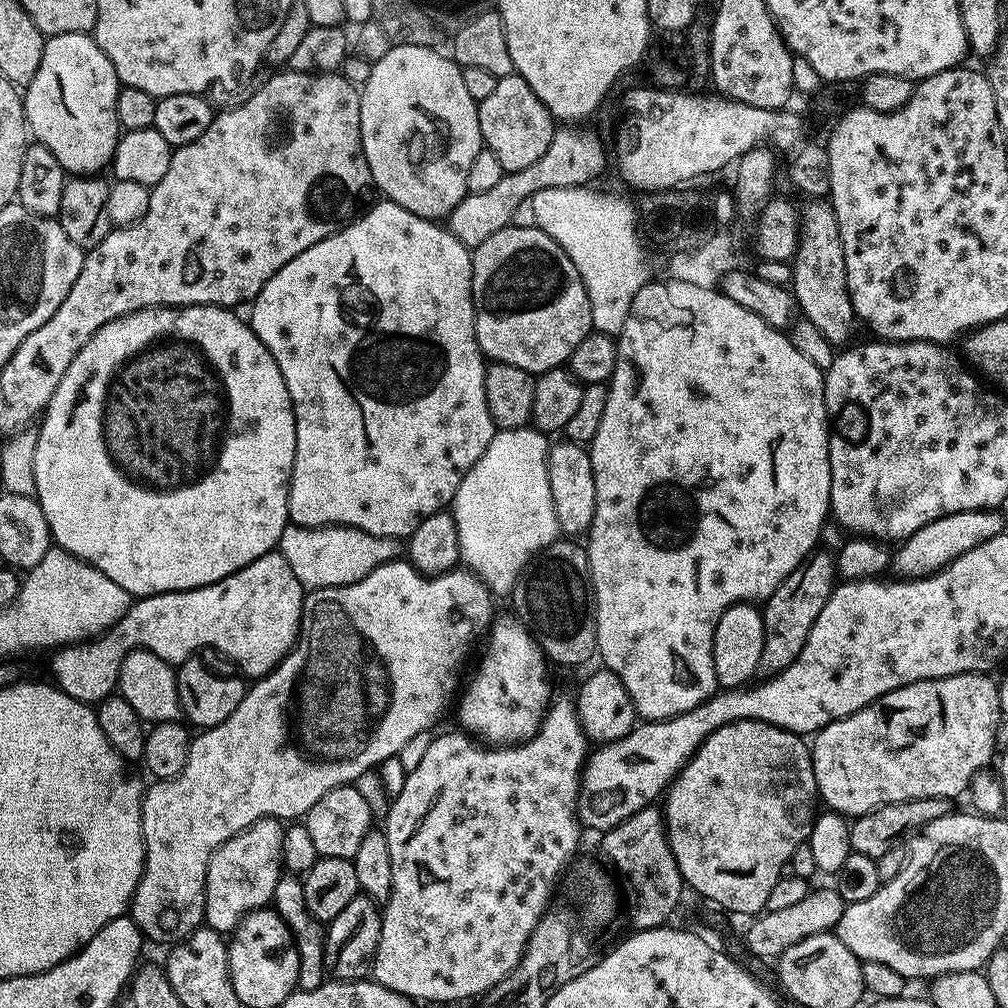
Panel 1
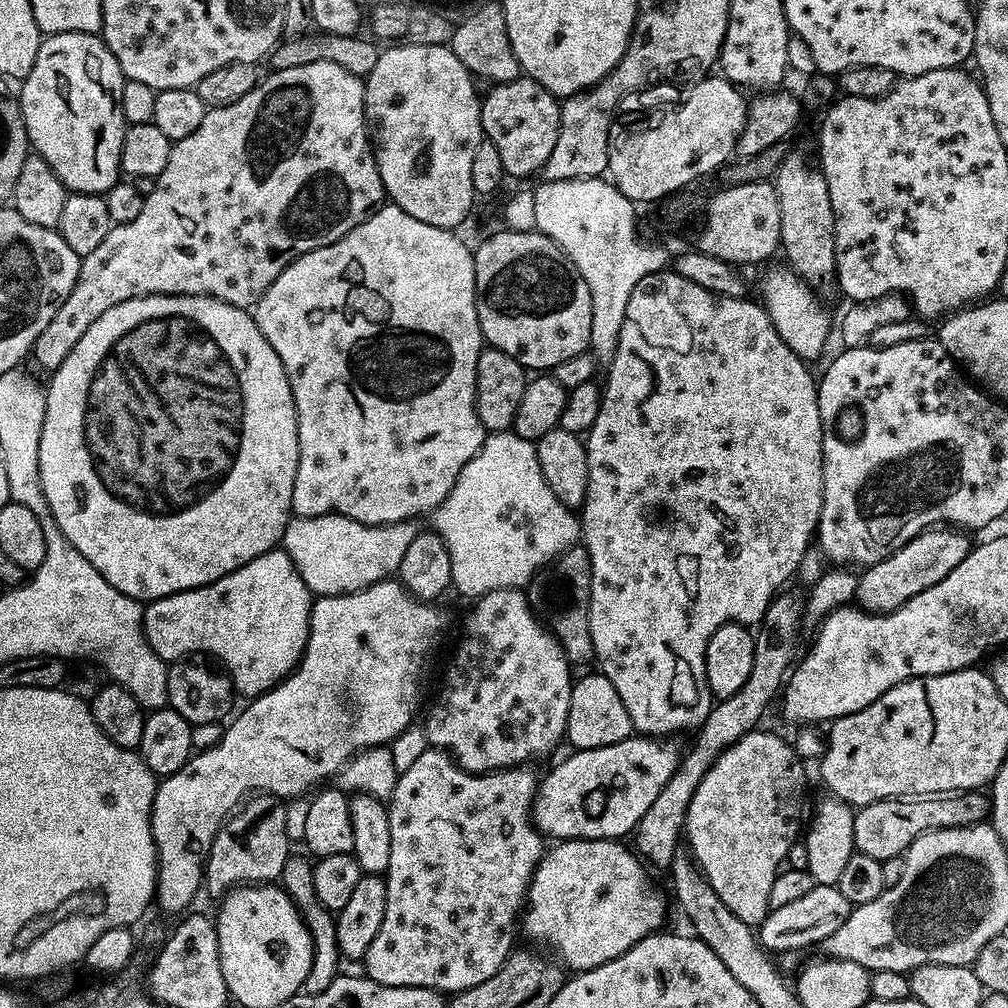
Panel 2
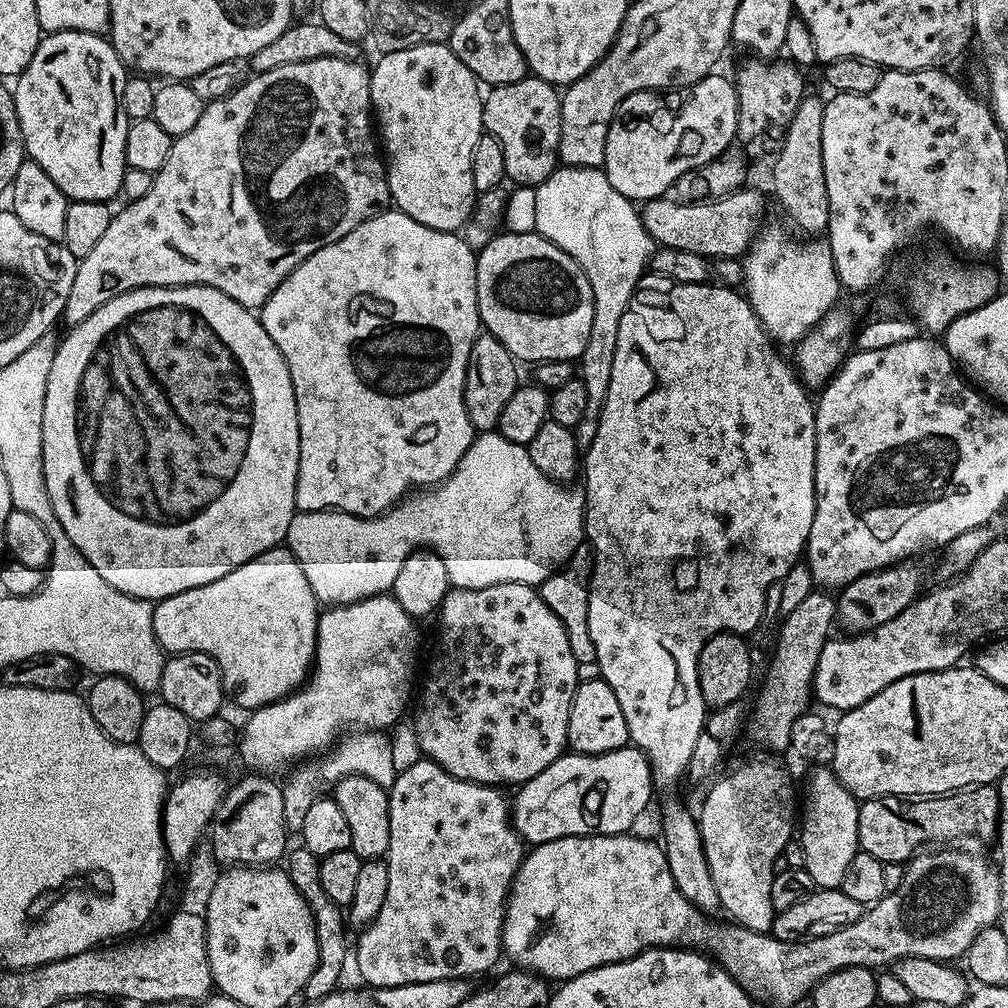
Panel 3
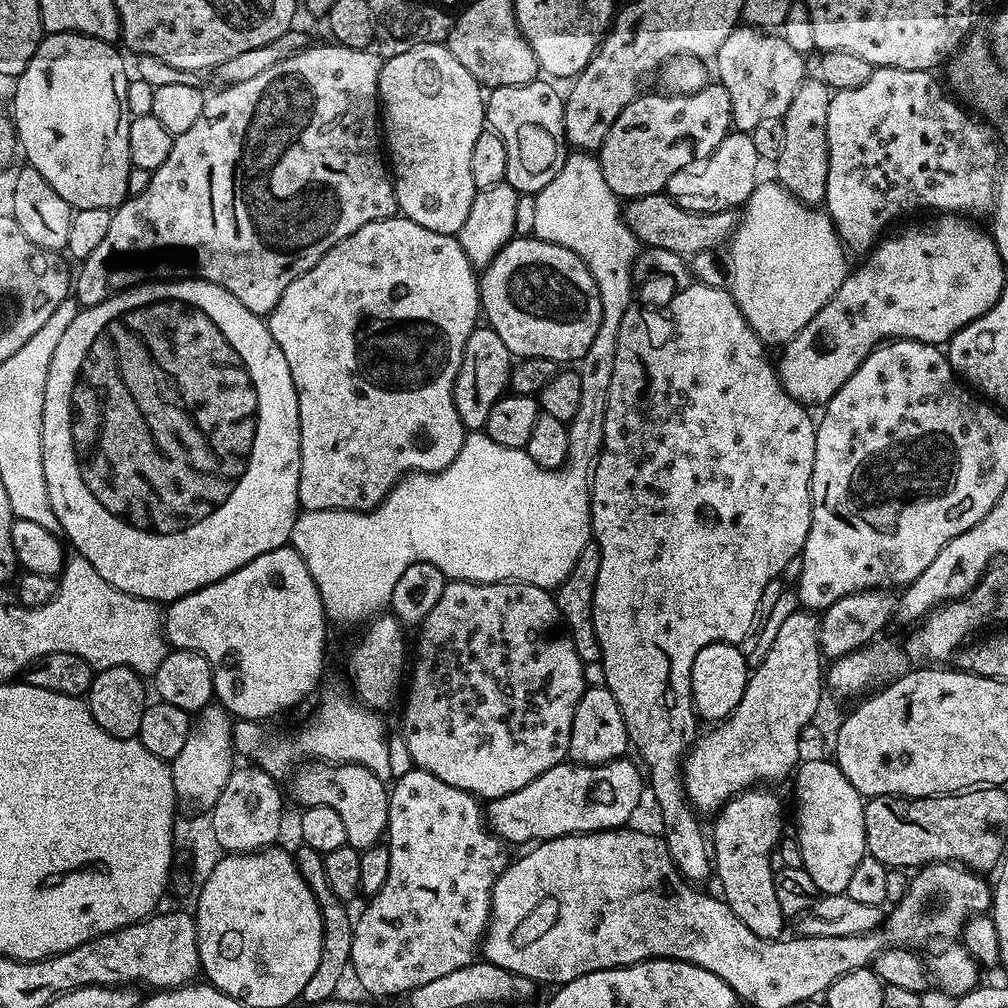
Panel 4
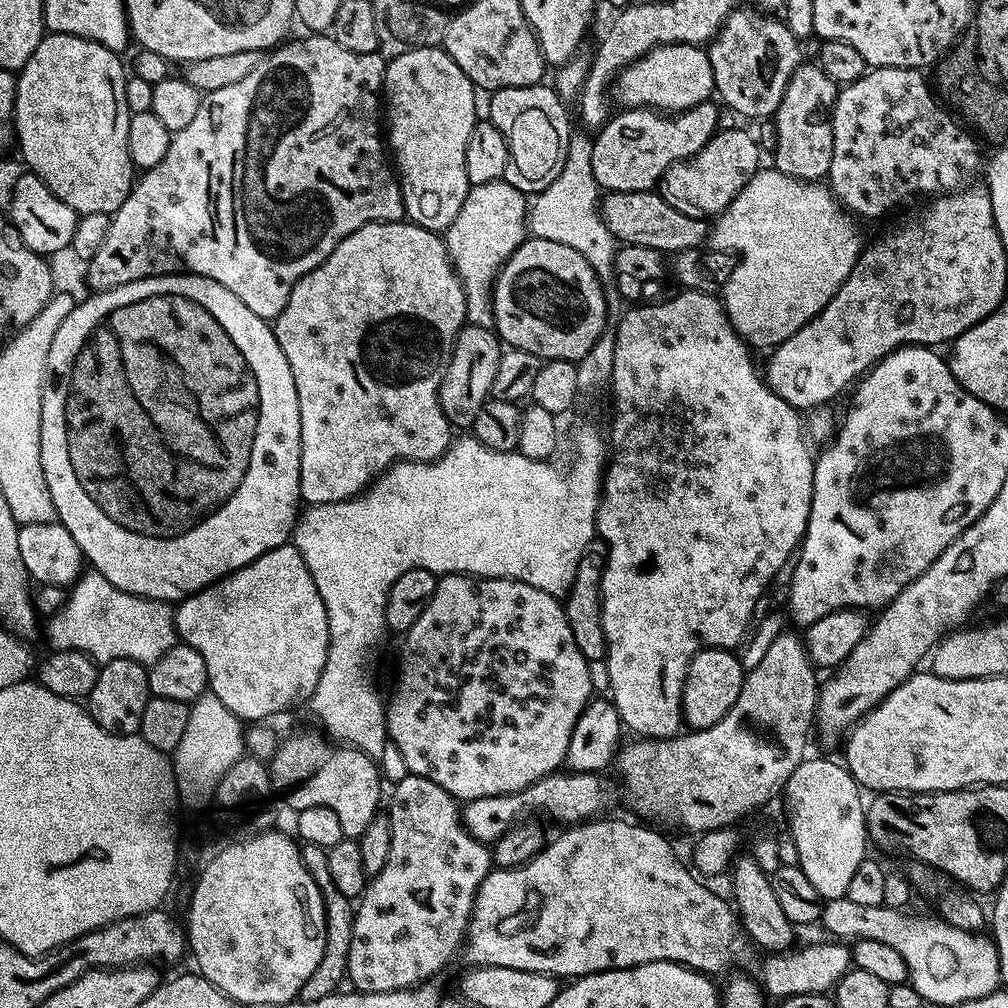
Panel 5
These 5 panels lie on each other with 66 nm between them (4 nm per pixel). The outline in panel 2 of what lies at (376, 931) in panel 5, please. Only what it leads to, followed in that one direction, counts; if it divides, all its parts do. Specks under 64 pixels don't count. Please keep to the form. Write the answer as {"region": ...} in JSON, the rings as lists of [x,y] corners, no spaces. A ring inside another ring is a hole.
{"region":[[[429,747],[411,764],[410,770],[399,773],[396,777],[394,794],[386,801],[388,821],[390,822],[390,866],[386,873],[388,893],[386,894],[386,914],[382,918],[382,926],[378,926],[378,934],[374,934],[374,942],[366,950],[362,961],[363,971],[368,979],[382,986],[414,986],[415,988],[434,988],[441,994],[455,994],[470,990],[470,986],[478,986],[478,982],[486,982],[508,961],[514,950],[512,944],[518,936],[518,921],[526,903],[528,887],[532,875],[546,851],[546,840],[532,822],[532,800],[536,797],[538,776],[531,772],[531,767],[517,766],[500,768],[497,772],[467,772],[460,767],[447,752],[439,748]]]}

